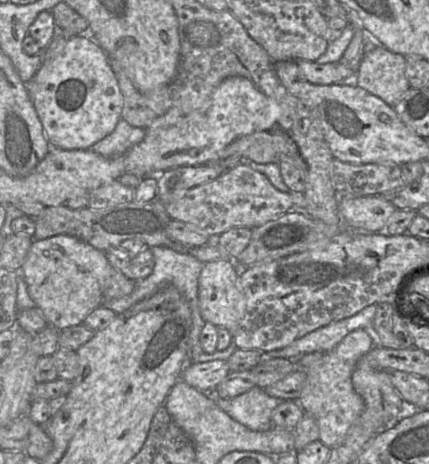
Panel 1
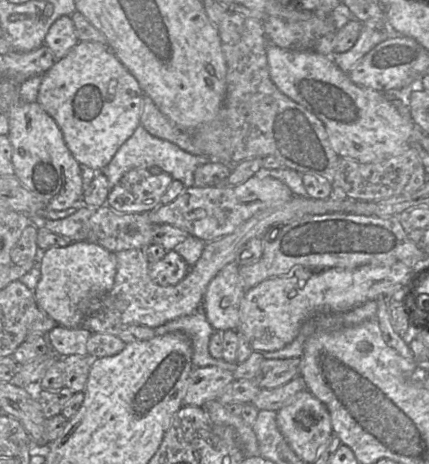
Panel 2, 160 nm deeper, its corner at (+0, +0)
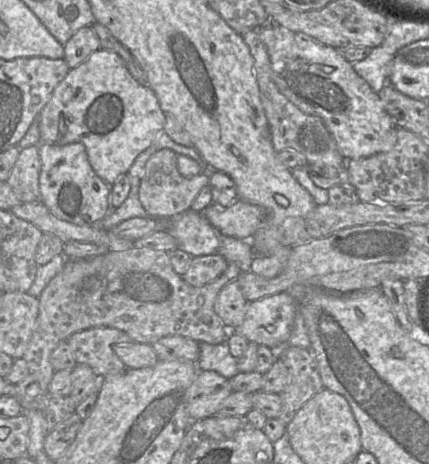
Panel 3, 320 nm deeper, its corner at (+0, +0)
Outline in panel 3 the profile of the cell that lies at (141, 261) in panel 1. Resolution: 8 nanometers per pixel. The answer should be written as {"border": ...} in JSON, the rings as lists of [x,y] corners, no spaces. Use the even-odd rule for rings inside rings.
{"border":[[[221,254],[195,256],[182,277],[189,285],[201,287],[218,278],[227,269],[228,264]]]}

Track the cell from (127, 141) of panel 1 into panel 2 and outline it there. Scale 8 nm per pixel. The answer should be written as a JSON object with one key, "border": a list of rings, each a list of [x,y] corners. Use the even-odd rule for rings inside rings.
{"border":[[[138,126],[134,133],[118,149],[110,163],[102,170],[110,187],[116,185],[124,174],[136,168],[158,167],[162,172],[166,172],[175,181],[179,181],[185,187],[194,186],[195,170],[209,159],[206,156],[199,156],[188,153],[178,147],[176,144],[167,140],[158,138],[148,133],[144,127]]]}

